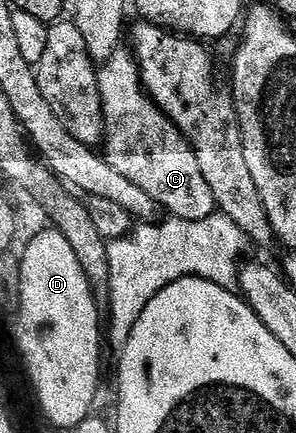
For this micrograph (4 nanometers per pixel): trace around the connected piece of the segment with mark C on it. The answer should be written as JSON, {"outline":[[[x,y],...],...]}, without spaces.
{"outline":[[[119,48],[97,67],[98,91],[102,101],[104,157],[120,176],[144,188],[153,202],[171,218],[204,220],[216,213],[212,188],[200,172],[196,152],[185,135],[178,131],[170,117],[159,110],[150,95],[142,89],[134,55]]]}

